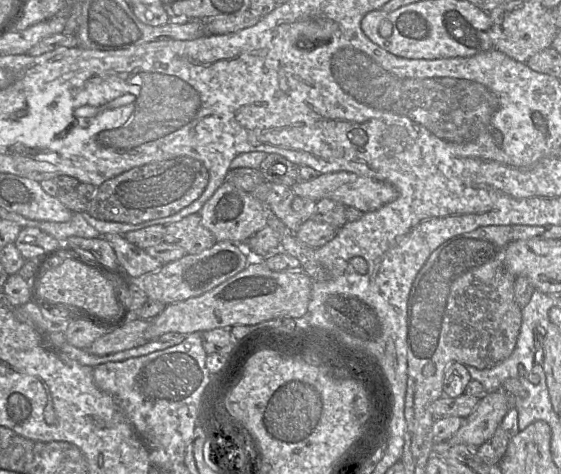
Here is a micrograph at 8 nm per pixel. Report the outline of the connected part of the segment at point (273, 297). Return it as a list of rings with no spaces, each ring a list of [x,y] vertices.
[[[251,258],[244,270],[212,290],[166,305],[158,316],[148,320],[145,341],[158,339],[168,332],[190,334],[235,325],[255,325],[280,317],[300,318],[307,312],[312,282],[303,270],[272,271],[264,260]]]

